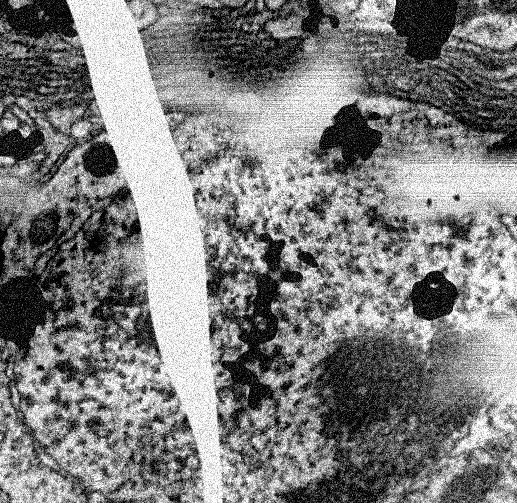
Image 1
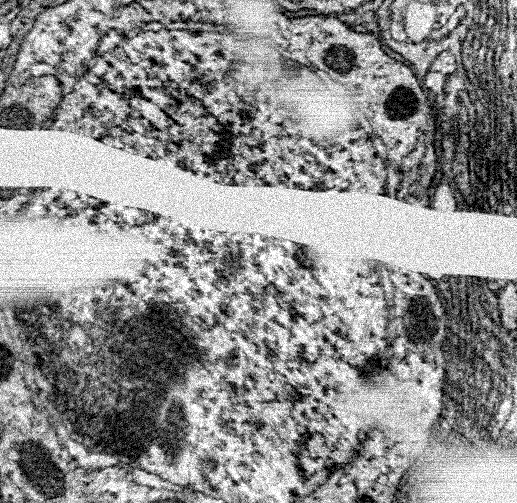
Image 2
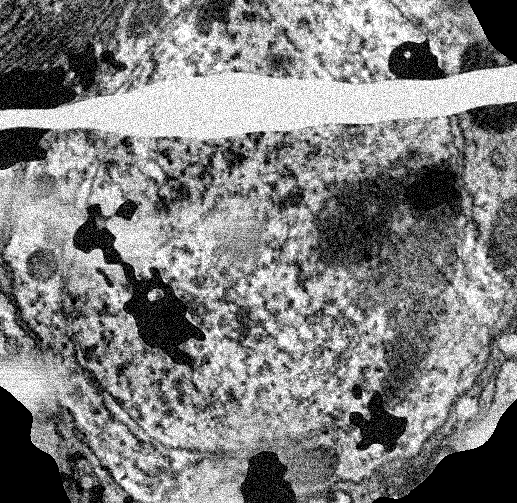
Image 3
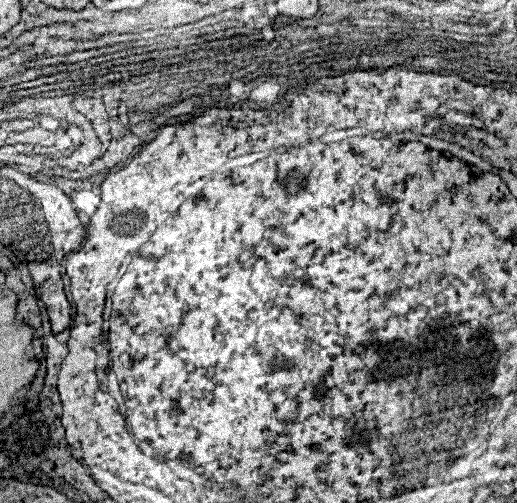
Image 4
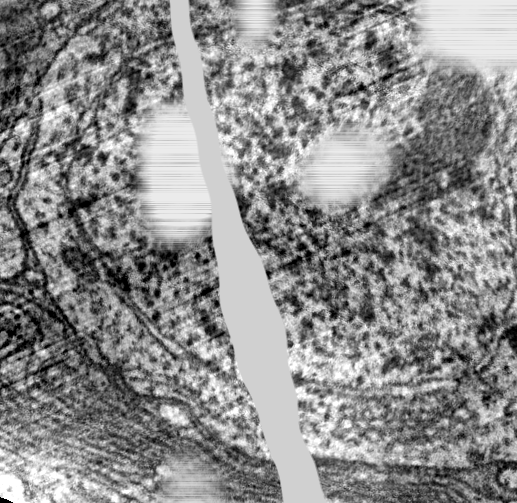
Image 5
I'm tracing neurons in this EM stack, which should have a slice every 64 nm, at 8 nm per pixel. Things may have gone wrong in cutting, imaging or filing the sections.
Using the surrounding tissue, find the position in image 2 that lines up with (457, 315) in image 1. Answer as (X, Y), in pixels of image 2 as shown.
(211, 430)

